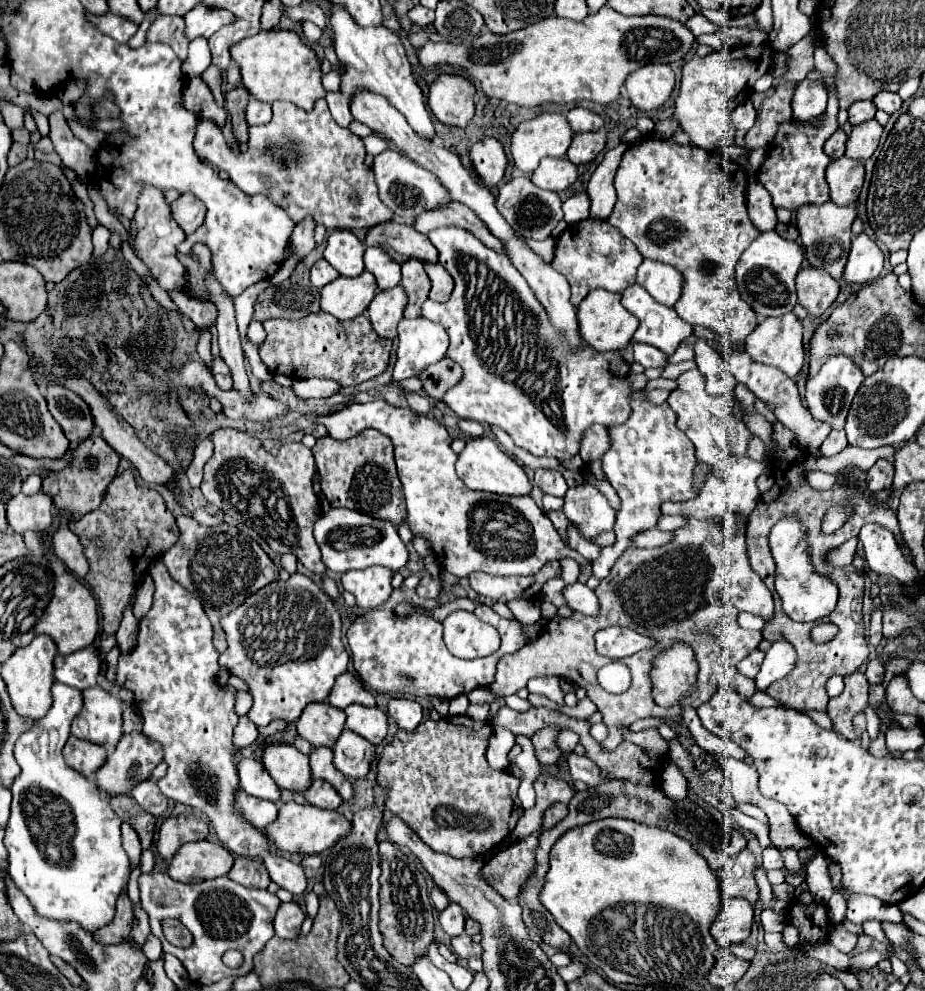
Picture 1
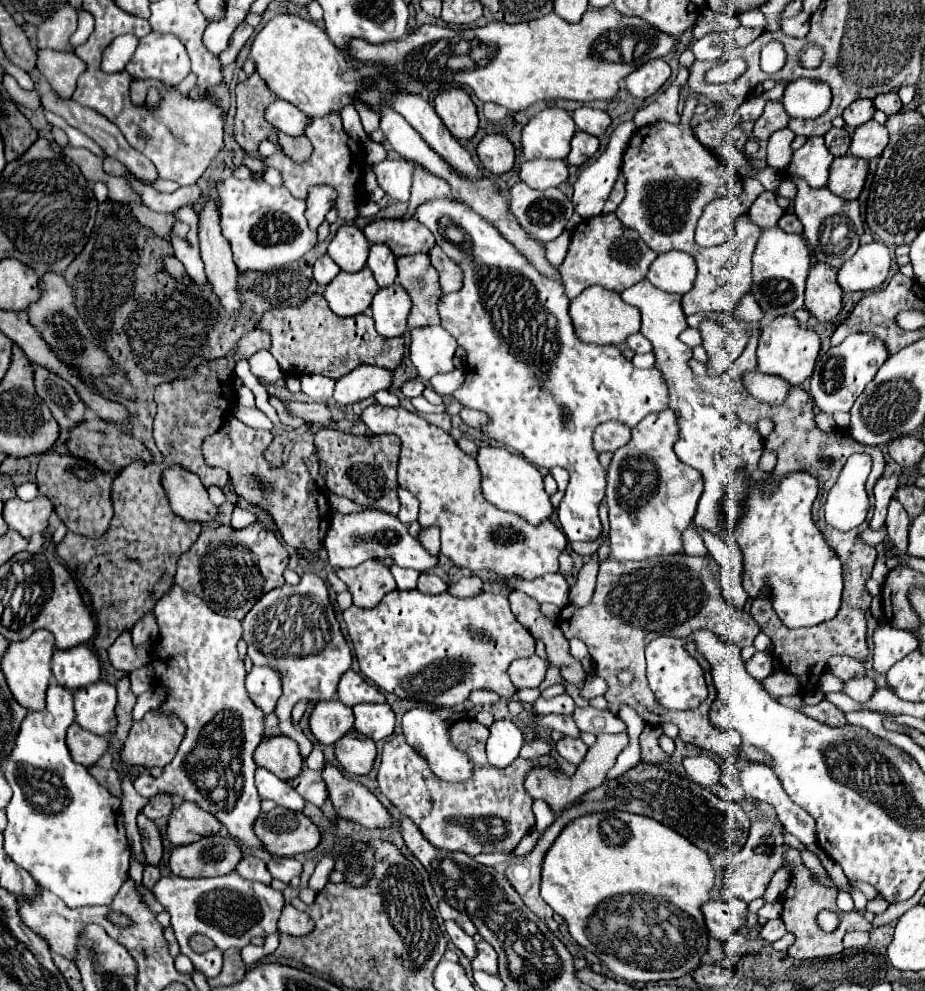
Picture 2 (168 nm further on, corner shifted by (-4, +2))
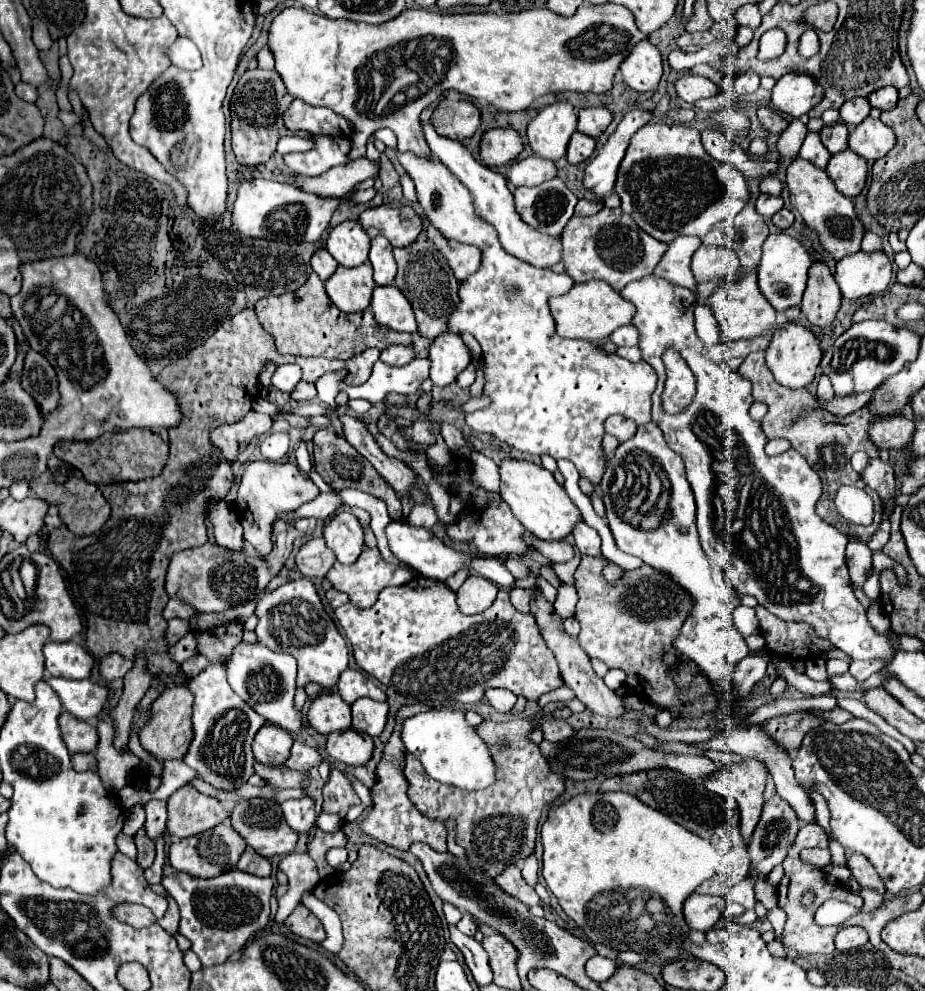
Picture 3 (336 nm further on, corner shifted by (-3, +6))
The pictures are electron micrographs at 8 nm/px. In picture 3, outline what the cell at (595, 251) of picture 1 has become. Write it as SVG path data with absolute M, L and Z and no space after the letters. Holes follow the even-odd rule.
M602 208L600 212L586 218L570 218L562 232L562 264L566 274L576 282L604 280L616 292L620 292L628 282L650 276L654 266L666 252L666 244L648 236L632 216L624 214L620 208Z

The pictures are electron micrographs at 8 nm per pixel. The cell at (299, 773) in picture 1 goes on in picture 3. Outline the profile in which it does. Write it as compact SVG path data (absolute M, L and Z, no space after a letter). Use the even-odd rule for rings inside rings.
M264 724L256 738L254 738L254 756L260 764L266 766L282 766L290 758L290 748L292 748L292 734L274 726L274 724Z

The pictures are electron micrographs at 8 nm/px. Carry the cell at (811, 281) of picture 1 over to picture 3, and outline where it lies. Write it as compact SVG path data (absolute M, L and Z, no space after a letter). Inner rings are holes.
M814 262L808 272L808 284L802 298L802 314L810 324L826 328L832 324L842 302L840 288L824 262Z

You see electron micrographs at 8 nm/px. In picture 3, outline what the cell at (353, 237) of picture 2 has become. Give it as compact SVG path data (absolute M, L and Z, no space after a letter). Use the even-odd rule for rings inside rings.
M344 220L330 232L326 248L340 266L360 266L368 260L370 238L358 222Z

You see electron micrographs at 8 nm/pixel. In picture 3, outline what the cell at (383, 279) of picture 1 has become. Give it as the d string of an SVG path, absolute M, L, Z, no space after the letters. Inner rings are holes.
M376 236L370 246L370 262L374 268L374 282L388 286L396 276L396 262L392 256L392 244L384 236Z

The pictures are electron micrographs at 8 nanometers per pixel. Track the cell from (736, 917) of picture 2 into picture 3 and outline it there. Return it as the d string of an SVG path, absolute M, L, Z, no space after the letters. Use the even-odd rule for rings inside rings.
M694 892L688 896L686 906L684 906L686 922L690 922L690 928L694 928L694 930L708 932L720 922L724 904L726 904L724 898Z

